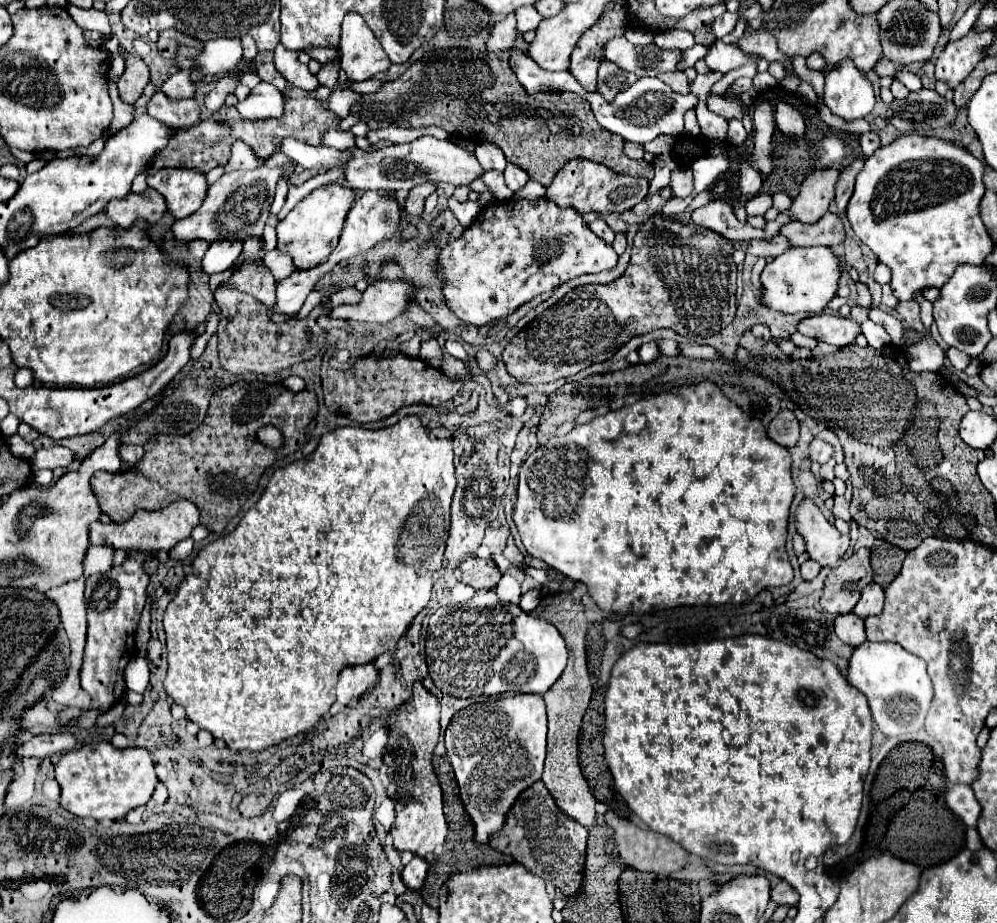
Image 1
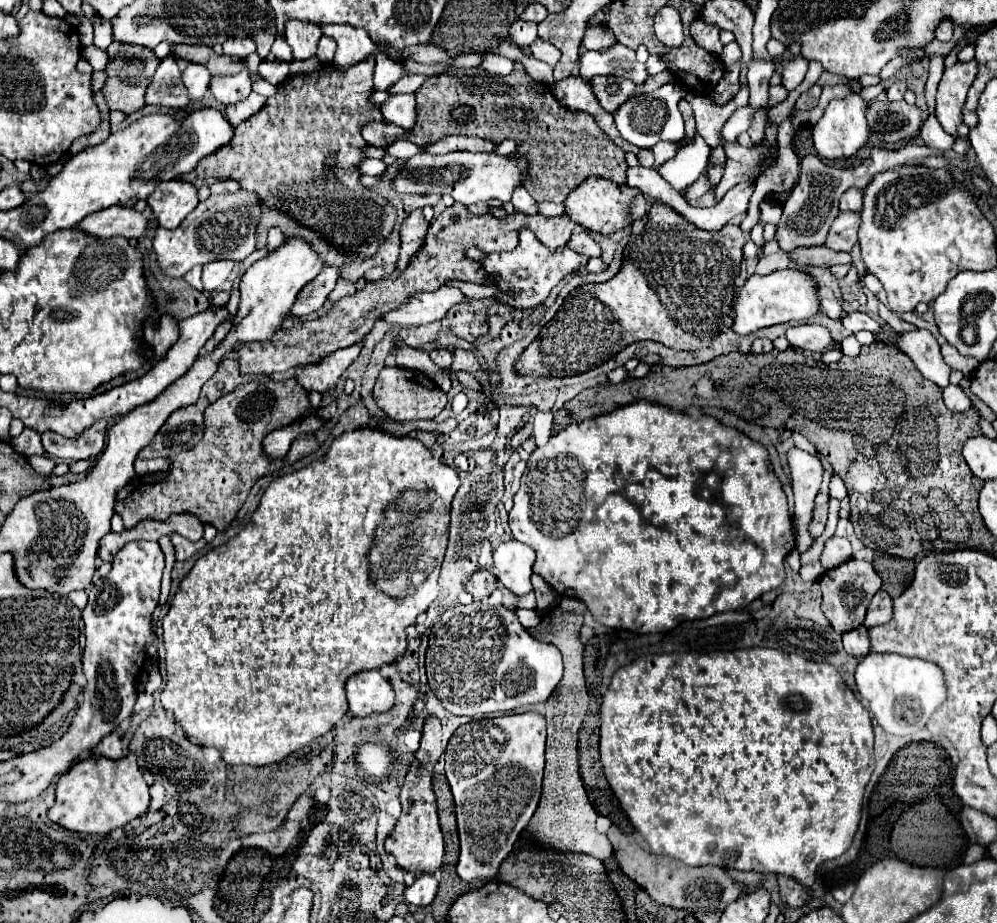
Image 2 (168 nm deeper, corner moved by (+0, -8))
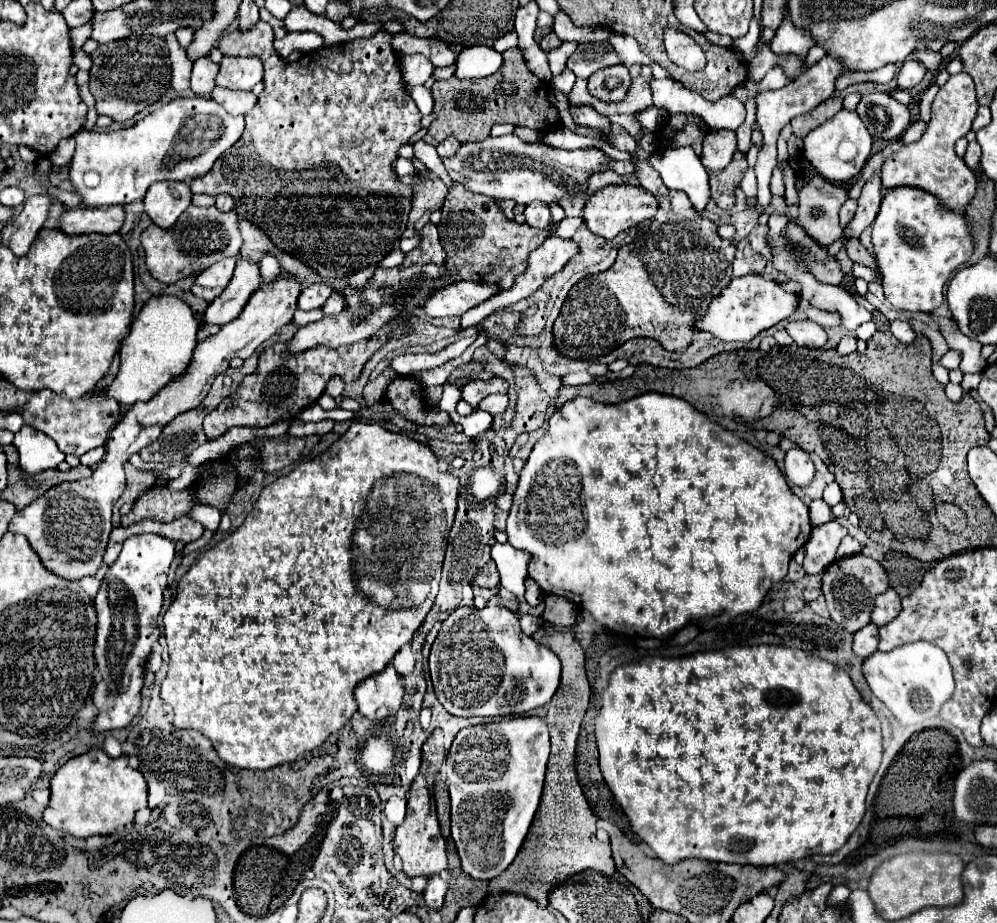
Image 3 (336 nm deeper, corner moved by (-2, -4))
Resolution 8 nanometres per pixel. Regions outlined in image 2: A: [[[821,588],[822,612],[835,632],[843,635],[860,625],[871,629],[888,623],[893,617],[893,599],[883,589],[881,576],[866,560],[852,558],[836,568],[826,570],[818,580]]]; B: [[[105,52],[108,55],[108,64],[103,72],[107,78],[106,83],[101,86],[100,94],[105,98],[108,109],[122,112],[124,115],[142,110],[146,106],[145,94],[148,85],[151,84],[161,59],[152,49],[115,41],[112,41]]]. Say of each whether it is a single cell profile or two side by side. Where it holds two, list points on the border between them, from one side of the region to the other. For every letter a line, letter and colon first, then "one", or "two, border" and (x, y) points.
A: two, border (881, 589), (869, 602), (863, 624)
B: one

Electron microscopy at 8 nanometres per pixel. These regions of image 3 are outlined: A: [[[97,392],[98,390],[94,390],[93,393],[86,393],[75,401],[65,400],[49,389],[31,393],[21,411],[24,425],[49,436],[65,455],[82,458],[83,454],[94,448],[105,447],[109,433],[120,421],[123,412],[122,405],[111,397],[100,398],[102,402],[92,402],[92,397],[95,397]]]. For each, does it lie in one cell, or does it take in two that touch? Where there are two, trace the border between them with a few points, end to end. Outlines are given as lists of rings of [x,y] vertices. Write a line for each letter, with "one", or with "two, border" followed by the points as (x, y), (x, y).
A: one

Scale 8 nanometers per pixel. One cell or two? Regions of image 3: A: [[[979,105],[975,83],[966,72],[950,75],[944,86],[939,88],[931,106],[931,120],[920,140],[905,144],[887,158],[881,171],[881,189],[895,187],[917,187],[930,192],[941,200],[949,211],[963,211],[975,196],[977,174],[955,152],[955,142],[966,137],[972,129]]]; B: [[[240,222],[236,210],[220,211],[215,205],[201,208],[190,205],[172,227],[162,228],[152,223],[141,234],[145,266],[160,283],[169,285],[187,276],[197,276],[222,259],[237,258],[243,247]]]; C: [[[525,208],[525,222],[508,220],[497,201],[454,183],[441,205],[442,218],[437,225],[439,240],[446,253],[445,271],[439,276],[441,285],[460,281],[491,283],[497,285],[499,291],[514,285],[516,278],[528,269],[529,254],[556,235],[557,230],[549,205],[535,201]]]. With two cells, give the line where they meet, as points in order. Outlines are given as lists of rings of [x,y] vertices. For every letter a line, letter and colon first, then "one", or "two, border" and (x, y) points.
A: one
B: one
C: two, border (525, 220), (534, 227), (540, 228), (545, 227), (551, 220)

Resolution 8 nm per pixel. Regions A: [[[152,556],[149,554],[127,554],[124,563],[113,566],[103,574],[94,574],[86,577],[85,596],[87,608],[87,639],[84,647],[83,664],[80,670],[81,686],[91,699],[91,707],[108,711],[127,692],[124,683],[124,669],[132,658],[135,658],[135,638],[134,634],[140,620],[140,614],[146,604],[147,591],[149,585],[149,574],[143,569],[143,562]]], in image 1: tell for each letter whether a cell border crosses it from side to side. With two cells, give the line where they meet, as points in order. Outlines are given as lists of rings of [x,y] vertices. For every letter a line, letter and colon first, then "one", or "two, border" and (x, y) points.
A: one

